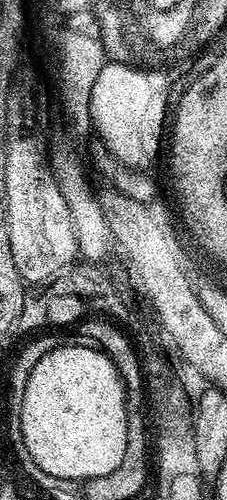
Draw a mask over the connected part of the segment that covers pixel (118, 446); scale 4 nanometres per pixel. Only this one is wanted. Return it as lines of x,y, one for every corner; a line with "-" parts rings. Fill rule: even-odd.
56,344
34,368
22,400
21,430
28,454
50,476
87,480
106,476
122,464
128,435
128,400
124,379
101,349
79,344

